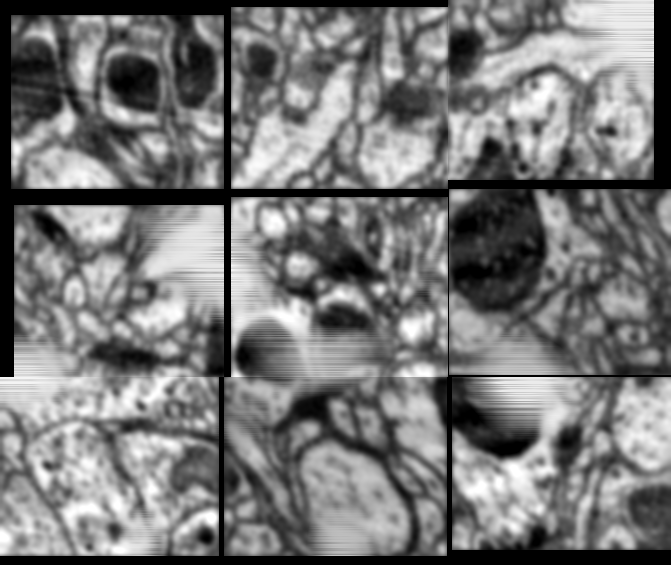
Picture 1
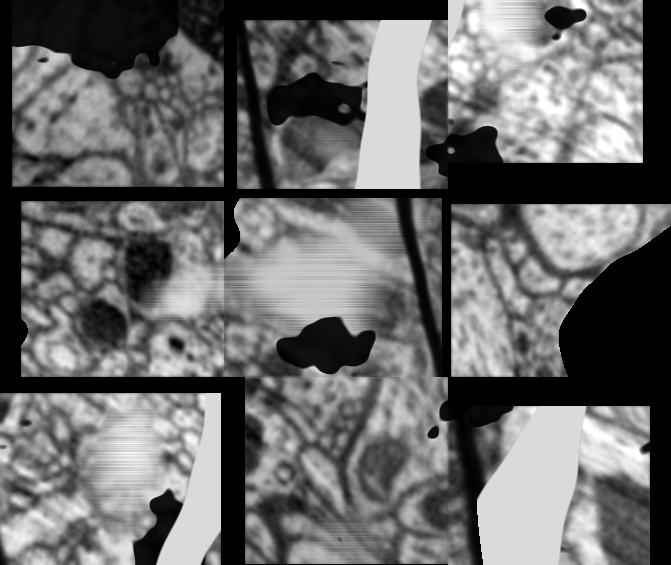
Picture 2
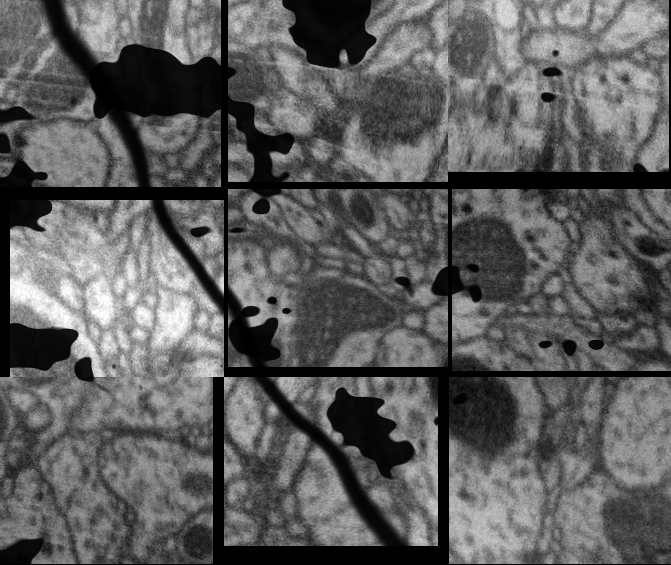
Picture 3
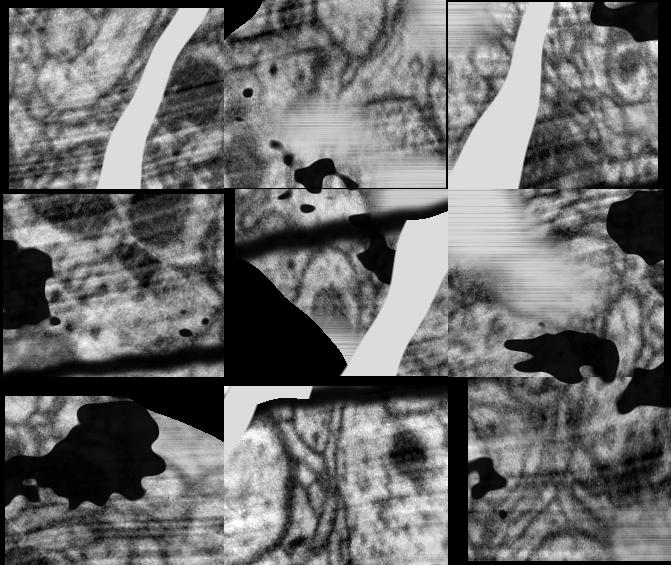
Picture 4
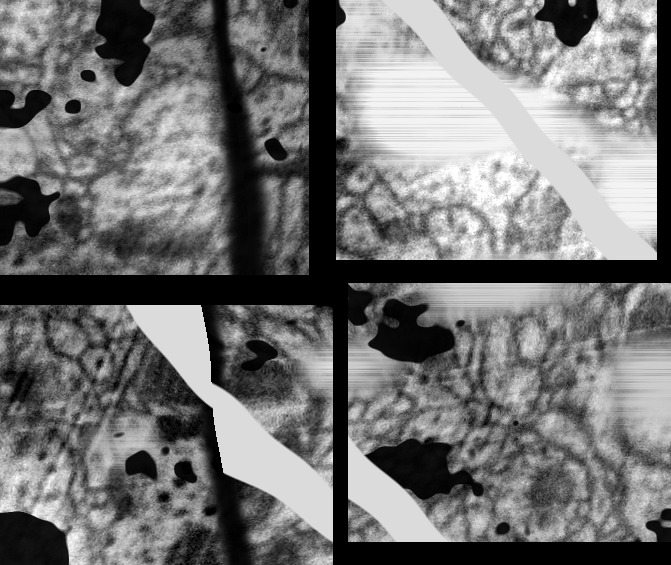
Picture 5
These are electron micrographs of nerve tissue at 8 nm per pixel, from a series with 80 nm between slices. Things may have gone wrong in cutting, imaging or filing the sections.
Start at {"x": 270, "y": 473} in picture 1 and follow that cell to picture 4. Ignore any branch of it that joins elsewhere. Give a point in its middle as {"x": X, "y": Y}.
{"x": 622, "y": 343}

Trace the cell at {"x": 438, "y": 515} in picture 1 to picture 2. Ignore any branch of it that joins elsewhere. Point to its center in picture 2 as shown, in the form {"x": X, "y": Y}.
{"x": 533, "y": 277}

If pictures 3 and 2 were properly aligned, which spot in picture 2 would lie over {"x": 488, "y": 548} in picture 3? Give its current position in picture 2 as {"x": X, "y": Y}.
{"x": 494, "y": 360}

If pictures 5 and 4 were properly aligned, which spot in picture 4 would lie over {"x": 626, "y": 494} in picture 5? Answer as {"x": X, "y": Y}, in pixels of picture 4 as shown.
{"x": 327, "y": 83}

